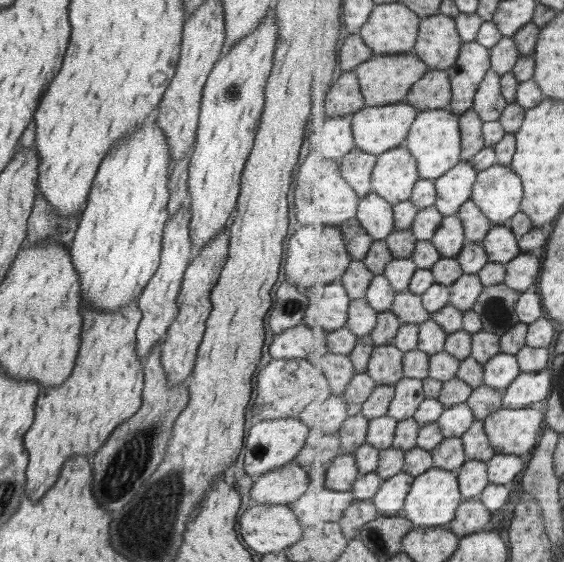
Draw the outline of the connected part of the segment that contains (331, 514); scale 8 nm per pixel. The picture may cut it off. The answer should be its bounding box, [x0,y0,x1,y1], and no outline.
[288,476,357,527]

